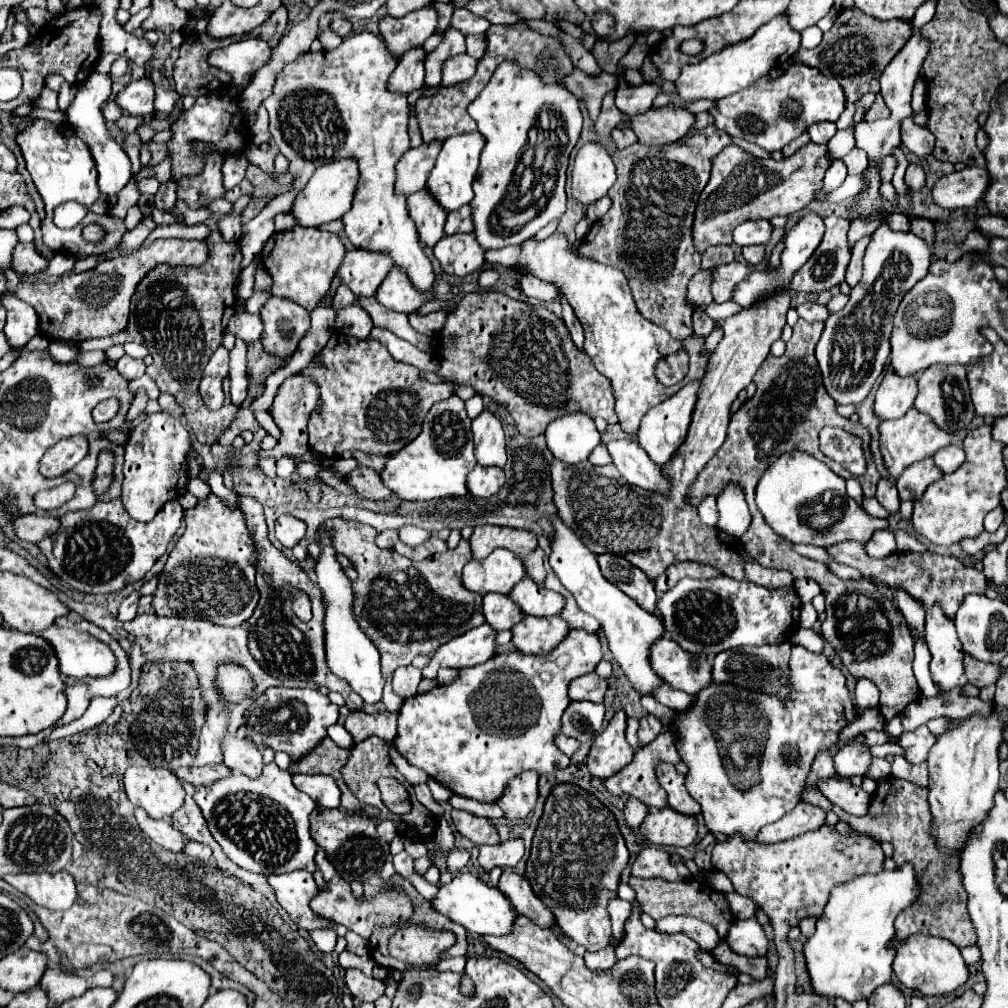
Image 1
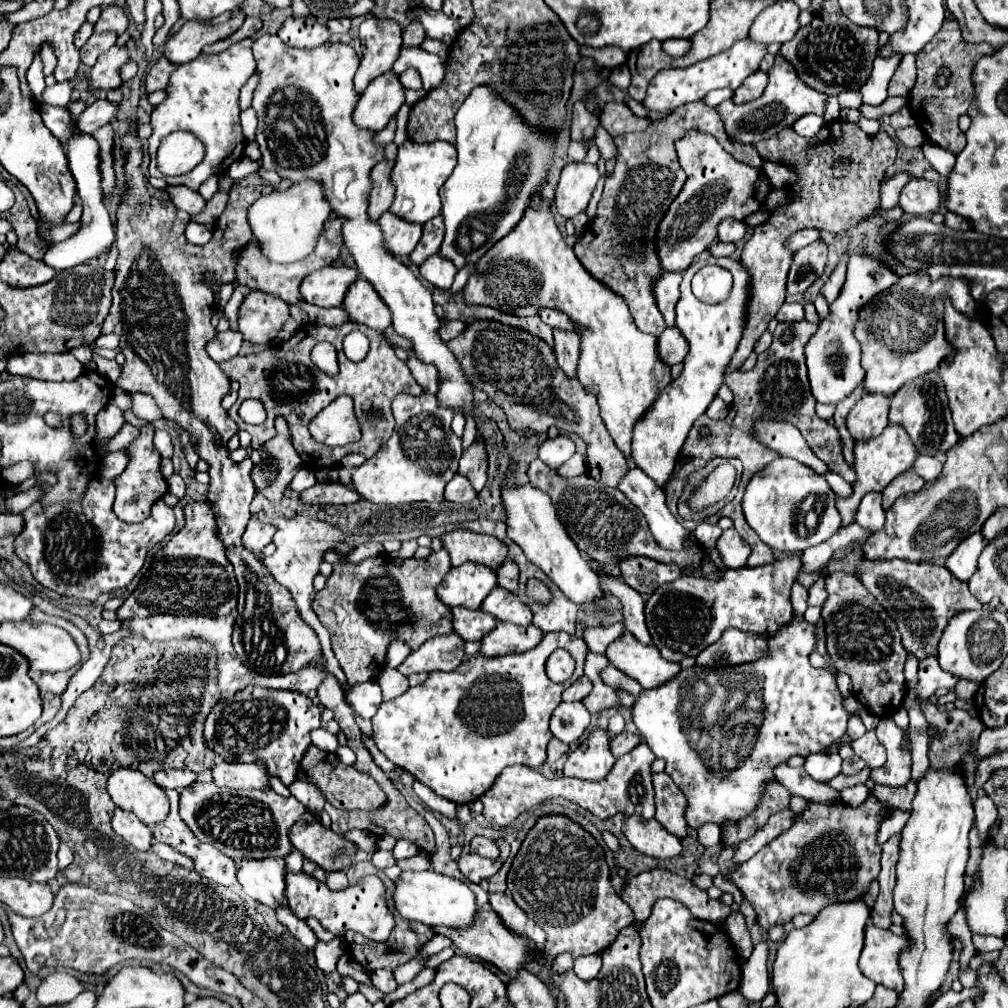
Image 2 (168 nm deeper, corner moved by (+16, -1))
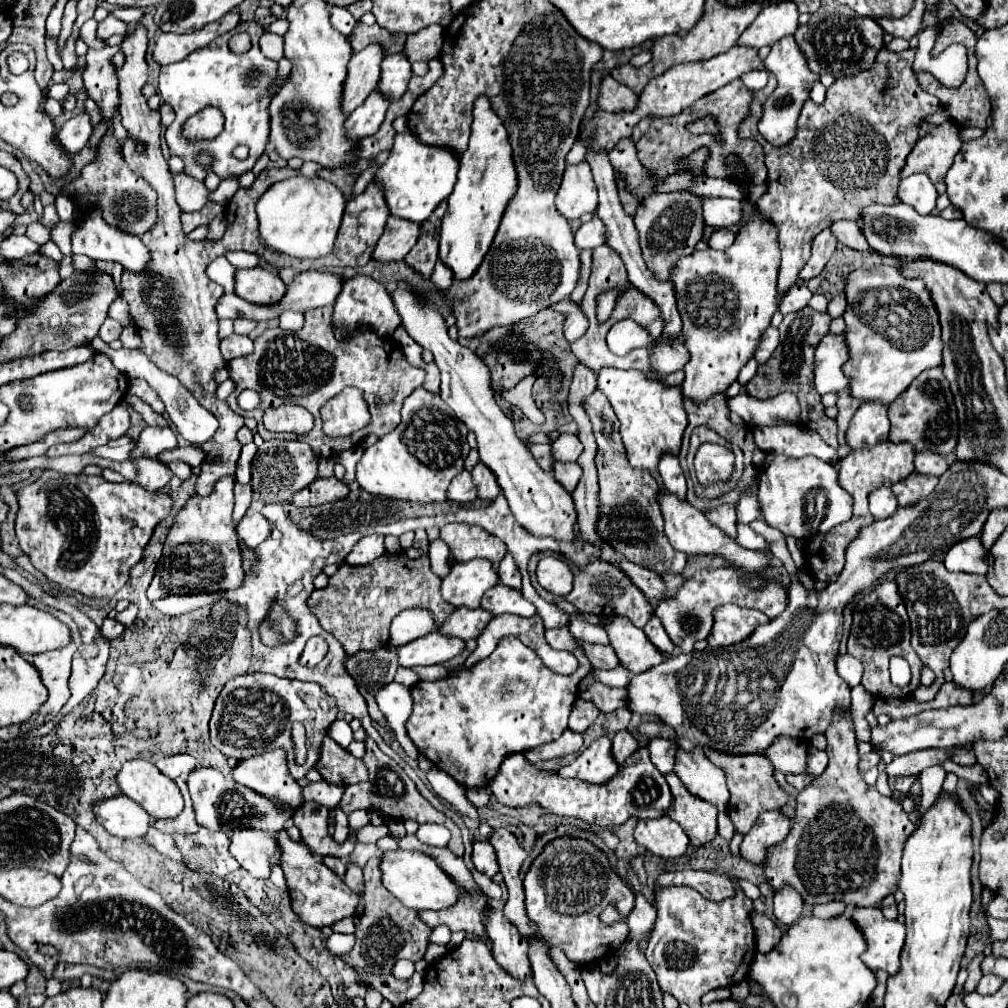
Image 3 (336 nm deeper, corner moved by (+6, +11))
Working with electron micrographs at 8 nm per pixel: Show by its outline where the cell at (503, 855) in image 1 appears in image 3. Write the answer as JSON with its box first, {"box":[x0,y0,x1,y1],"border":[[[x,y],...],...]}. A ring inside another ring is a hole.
{"box":[472,839,498,877],"border":[[[478,839],[474,841],[474,851],[472,851],[472,861],[476,865],[476,869],[488,877],[494,877],[498,873],[498,861],[496,861],[496,851],[494,847],[484,841]]]}

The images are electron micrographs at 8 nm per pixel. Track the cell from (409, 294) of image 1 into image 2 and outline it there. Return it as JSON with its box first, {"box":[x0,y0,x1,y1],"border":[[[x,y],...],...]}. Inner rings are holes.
{"box":[342,277,390,331],"border":[[[364,277],[350,285],[342,301],[342,309],[348,313],[350,323],[366,325],[374,331],[386,331],[390,327],[388,307],[380,303],[380,297],[376,291],[372,291],[370,283]]]}

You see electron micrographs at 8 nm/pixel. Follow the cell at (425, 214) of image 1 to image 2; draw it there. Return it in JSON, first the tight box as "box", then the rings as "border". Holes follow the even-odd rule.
{"box":[378,211,422,257],"border":[[[388,211],[378,219],[378,225],[382,229],[384,249],[388,249],[396,257],[408,255],[416,247],[416,243],[420,241],[420,235],[422,235],[420,225],[400,223],[400,219],[392,219],[392,215],[388,215]]]}

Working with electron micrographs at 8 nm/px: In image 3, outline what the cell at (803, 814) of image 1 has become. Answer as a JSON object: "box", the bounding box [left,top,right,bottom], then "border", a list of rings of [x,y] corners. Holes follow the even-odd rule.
{"box":[740,811,792,863],"border":[[[766,811],[758,817],[758,823],[750,833],[744,835],[740,845],[742,859],[750,863],[760,863],[766,857],[766,849],[784,841],[790,831],[792,819],[786,819],[782,811]]]}

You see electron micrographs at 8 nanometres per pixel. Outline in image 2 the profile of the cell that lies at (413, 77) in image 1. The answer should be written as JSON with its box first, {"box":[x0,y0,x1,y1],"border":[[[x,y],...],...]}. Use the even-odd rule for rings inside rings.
{"box":[352,73,404,131],"border":[[[384,73],[374,79],[352,113],[356,127],[366,131],[382,131],[404,103],[404,87],[396,75]]]}

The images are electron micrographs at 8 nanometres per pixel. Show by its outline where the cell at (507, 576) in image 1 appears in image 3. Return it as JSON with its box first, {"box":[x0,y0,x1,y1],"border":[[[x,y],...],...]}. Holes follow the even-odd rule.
{"box":[442,559,498,607],"border":[[[488,559],[454,563],[442,579],[442,597],[454,607],[480,607],[482,595],[498,583],[498,573]]]}

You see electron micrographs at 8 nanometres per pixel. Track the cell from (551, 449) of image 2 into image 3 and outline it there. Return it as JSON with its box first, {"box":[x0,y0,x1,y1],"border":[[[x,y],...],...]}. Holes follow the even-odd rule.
{"box":[552,433,582,461],"border":[[[562,433],[552,443],[552,455],[556,461],[576,461],[580,453],[582,453],[582,443],[572,433]]]}

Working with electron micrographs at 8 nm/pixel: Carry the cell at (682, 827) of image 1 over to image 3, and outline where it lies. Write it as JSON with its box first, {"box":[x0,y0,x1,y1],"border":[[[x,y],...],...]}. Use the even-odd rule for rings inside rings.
{"box":[634,815,690,859],"border":[[[668,815],[646,821],[638,819],[638,825],[634,829],[634,839],[640,847],[666,859],[684,855],[690,845],[688,835]]]}

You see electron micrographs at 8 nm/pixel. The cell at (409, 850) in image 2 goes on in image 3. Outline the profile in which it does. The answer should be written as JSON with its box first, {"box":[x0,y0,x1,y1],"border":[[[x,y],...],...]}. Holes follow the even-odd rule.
{"box":[416,825,450,847],"border":[[[420,825],[416,831],[416,839],[426,843],[426,845],[436,845],[436,847],[446,847],[450,841],[450,831],[442,825]]]}

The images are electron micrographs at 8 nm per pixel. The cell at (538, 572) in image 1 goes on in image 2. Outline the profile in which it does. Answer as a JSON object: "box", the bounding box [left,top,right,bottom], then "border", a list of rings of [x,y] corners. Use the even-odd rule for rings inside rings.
{"box":[496,561,518,593],"border":[[[504,561],[502,567],[496,571],[498,575],[498,587],[516,593],[518,589],[518,567],[512,561]]]}

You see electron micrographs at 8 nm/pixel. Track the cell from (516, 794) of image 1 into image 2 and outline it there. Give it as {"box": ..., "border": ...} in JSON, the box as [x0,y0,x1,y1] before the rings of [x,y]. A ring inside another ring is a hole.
{"box":[480,743,654,827],"border":[[[640,743],[630,753],[616,759],[616,763],[614,763],[612,771],[606,775],[606,779],[602,779],[598,783],[570,779],[570,777],[550,779],[550,777],[544,777],[542,773],[538,773],[536,769],[530,769],[524,765],[512,765],[512,767],[506,767],[498,775],[496,783],[480,797],[480,801],[484,803],[482,815],[492,825],[508,827],[520,813],[532,811],[548,799],[566,799],[566,801],[572,801],[572,803],[580,805],[582,809],[590,811],[592,815],[596,815],[602,821],[614,817],[616,813],[652,819],[654,817],[654,787],[652,787],[652,771],[650,771],[652,761],[654,761],[652,751],[646,747],[646,743]]]}

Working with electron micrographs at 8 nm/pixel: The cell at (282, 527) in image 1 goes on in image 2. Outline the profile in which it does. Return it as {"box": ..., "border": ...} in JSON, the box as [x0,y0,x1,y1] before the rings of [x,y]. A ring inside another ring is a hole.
{"box":[242,519,276,555],"border":[[[250,519],[248,527],[246,527],[246,533],[242,535],[242,543],[244,543],[244,547],[246,547],[250,553],[258,555],[258,553],[262,553],[262,549],[272,541],[274,531],[276,531],[276,529],[274,529],[272,525]]]}

